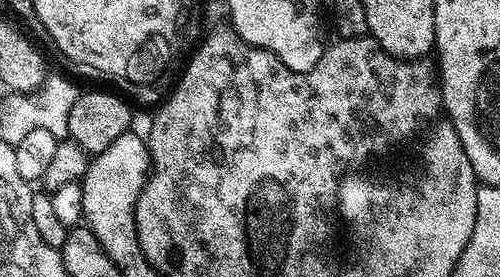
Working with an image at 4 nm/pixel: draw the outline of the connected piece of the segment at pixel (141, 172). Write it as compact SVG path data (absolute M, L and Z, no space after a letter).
M123 133L106 151L97 154L89 162L87 173L80 181L86 225L92 222L92 217L136 217L136 205L147 186L152 160L145 138L135 133Z

